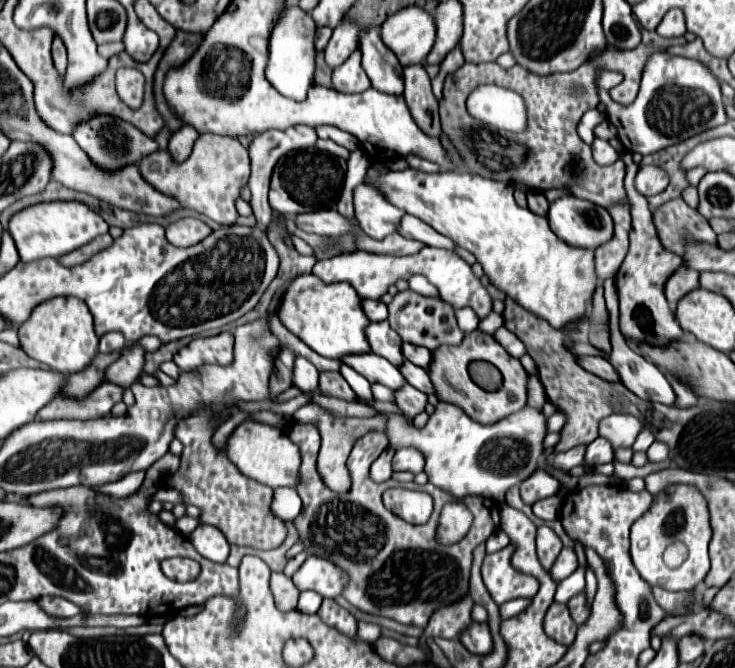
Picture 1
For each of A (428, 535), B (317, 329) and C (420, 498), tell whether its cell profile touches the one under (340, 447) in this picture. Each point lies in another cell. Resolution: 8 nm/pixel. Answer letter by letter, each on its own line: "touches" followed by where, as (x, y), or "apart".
A: touches (347, 457)
B: apart
C: apart

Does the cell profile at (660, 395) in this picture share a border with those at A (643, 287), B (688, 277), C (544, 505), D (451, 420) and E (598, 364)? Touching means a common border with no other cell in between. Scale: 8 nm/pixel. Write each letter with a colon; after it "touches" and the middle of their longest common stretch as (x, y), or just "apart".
A: touches (619, 315)
B: apart
C: apart
D: apart
E: touches (615, 369)

